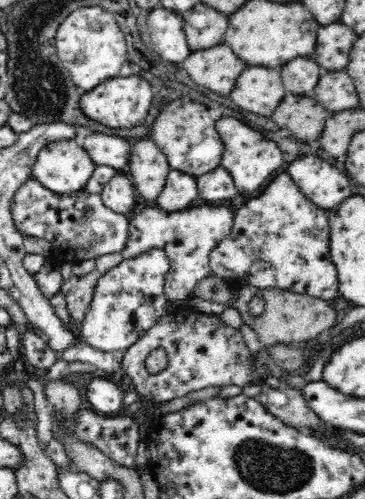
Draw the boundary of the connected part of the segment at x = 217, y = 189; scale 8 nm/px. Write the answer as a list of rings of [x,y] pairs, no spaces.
[[[220,166],[202,176],[197,176],[197,189],[200,200],[214,200],[214,202],[228,200],[240,194],[232,182],[232,176]]]

